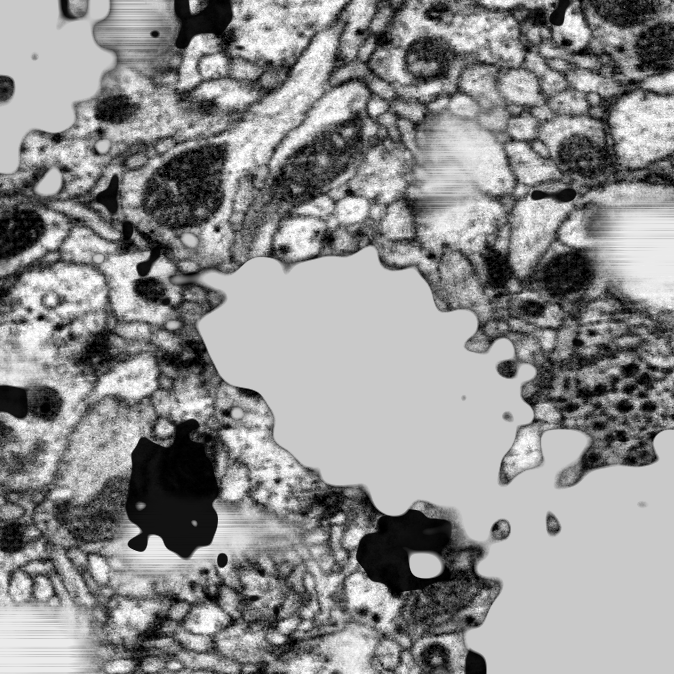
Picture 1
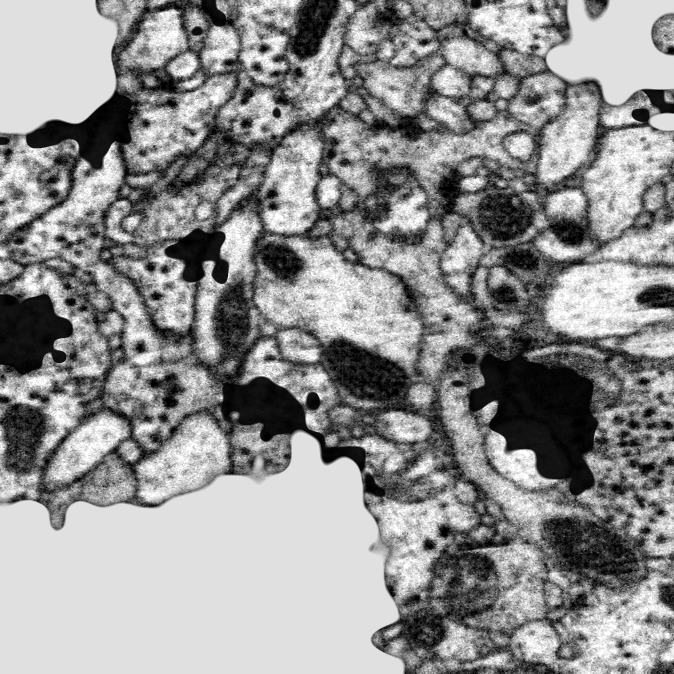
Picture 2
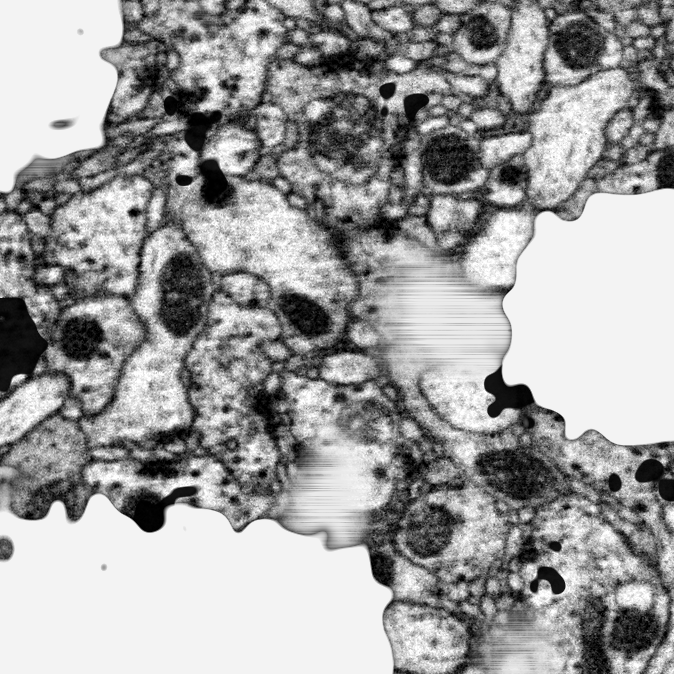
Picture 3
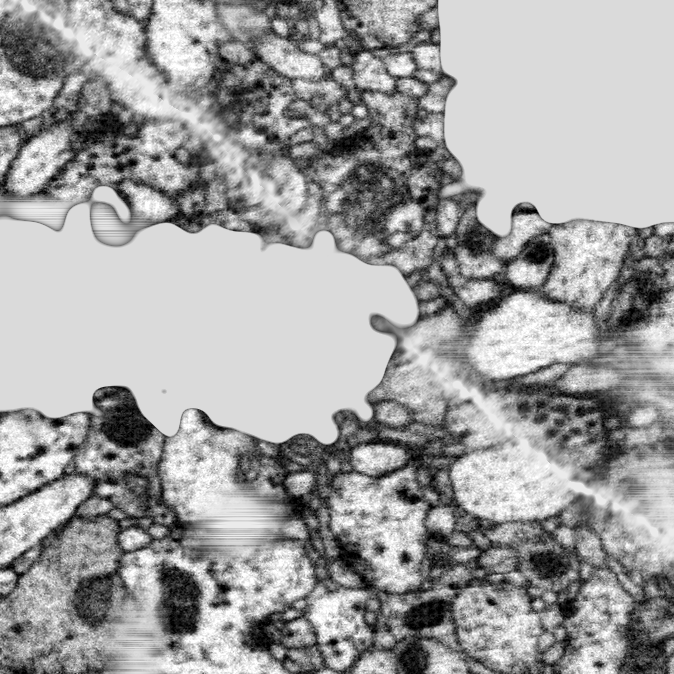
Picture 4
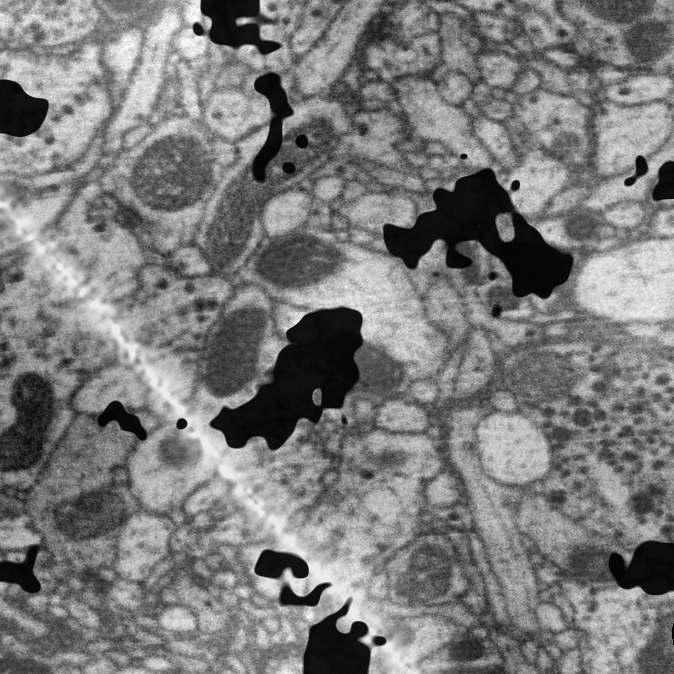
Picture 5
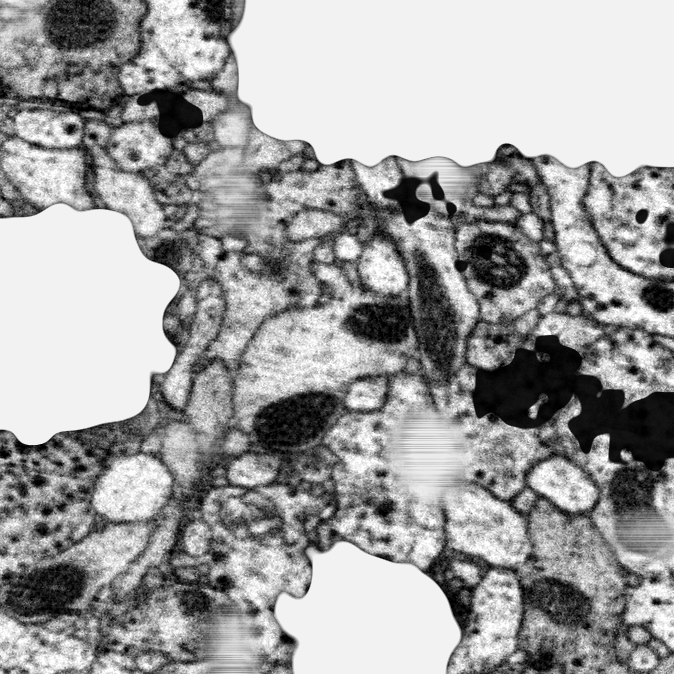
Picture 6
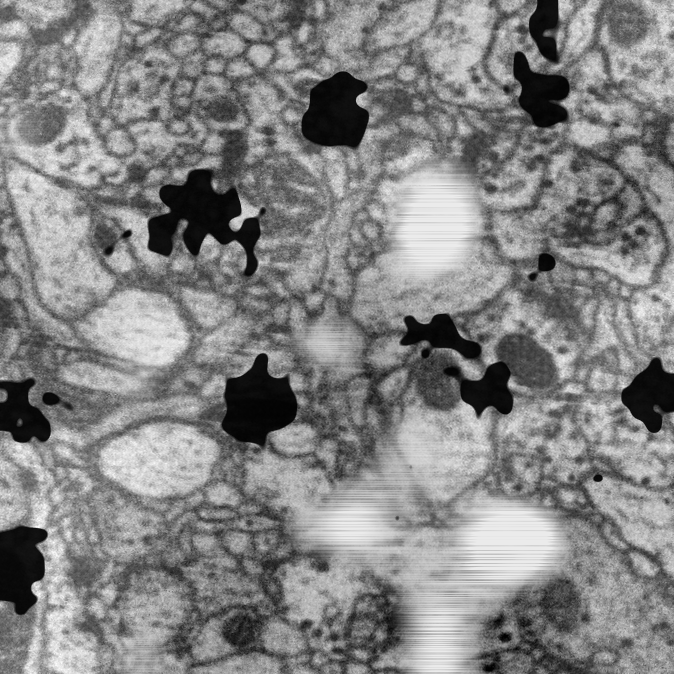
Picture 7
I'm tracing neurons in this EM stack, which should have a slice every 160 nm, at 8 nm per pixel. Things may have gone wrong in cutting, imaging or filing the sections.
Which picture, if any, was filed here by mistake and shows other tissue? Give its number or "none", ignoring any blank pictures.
none

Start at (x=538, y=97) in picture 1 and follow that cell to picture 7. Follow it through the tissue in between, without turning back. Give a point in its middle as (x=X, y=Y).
(x=225, y=44)

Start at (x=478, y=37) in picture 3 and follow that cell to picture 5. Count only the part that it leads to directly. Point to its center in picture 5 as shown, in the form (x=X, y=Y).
(x=559, y=123)

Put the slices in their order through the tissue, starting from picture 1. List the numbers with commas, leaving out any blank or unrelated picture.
1, 5, 6, 2, 3, 4, 7

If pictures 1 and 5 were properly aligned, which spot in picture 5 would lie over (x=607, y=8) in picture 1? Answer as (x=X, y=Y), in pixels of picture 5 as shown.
(x=602, y=4)

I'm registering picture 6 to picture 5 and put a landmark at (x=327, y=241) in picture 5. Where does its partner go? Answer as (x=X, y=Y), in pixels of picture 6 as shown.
(x=334, y=305)

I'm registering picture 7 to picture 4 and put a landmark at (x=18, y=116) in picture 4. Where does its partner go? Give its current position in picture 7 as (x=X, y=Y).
(x=645, y=101)

